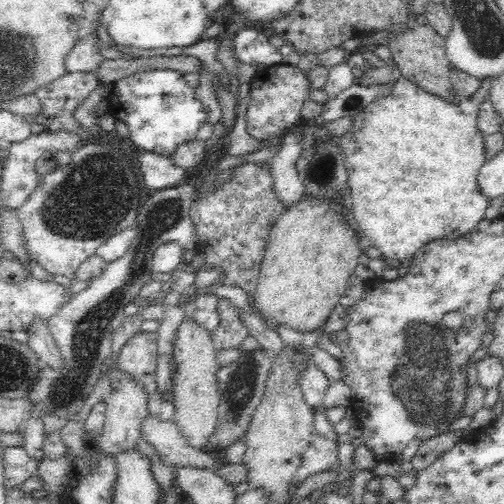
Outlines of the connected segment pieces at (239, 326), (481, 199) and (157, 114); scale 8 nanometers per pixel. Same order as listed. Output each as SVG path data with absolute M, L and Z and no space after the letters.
M219 298L217 305L220 322L216 330L211 332L214 348L217 351L224 348L241 349L240 344L244 342L247 327L244 326L238 307L226 298Z
M484 76L480 79L480 86L478 90L467 99L459 98L457 101L448 101L441 96L432 94L420 88L407 78L402 78L393 83L382 83L382 93L392 92L390 95L379 94L376 100L369 104L365 109L362 109L354 118L351 128L343 136L340 136L340 149L344 153L346 160L346 169L348 169L348 187L352 190L350 198L352 200L352 220L355 222L358 232L369 239L372 245L376 246L381 252L382 258L403 261L412 259L413 256L422 248L432 241L439 241L440 239L456 240L456 238L463 237L465 234L471 233L475 230L480 222L485 219L486 210L490 206L490 199L482 195L480 191L480 183L478 183L478 176L480 168L486 164L488 156L486 156L486 144L484 144L483 134L477 125L479 106L488 98L490 85L493 79L491 76Z
M156 69L135 72L112 83L106 112L109 116L113 116L115 121L122 121L128 125L128 137L142 151L170 157L180 144L197 139L198 129L206 124L208 108L196 97L194 89L188 85L183 73L177 70Z

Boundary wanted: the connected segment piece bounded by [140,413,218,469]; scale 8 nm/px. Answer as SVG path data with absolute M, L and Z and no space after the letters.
M150 415L142 422L140 436L156 447L161 465L170 468L196 467L217 469L218 458L207 449L192 448L172 419L161 420Z

